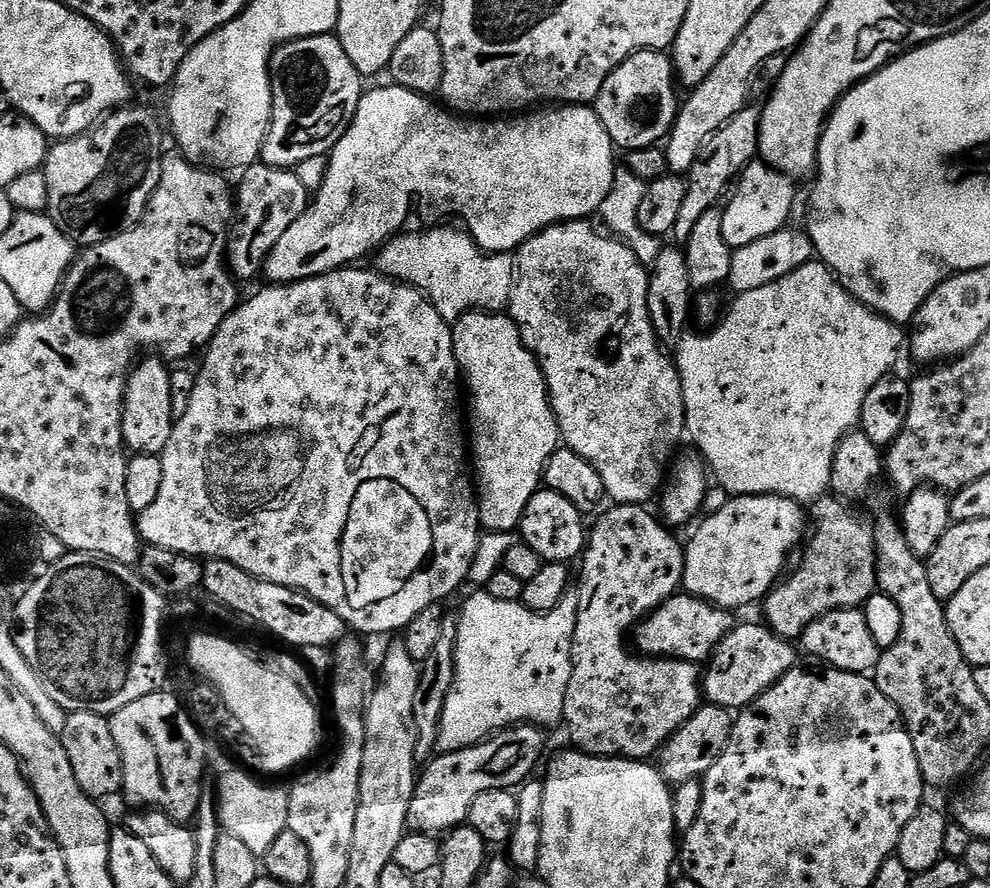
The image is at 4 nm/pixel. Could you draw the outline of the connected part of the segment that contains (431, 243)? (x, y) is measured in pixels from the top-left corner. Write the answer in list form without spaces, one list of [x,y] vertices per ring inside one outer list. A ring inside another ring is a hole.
[[[432,228],[429,232],[408,230],[401,235],[393,236],[375,253],[375,267],[380,275],[387,276],[390,280],[399,280],[401,284],[411,284],[413,288],[424,293],[432,301],[434,310],[438,310],[438,314],[442,314],[446,321],[455,322],[462,314],[477,310],[503,313],[508,307],[512,284],[516,281],[515,259],[506,252],[483,252],[467,231],[457,228]]]

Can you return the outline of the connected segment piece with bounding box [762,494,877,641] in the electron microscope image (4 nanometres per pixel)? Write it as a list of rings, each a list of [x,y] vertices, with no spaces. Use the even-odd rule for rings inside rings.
[[[832,494],[821,496],[811,505],[810,535],[807,537],[806,547],[799,553],[800,561],[797,562],[792,577],[788,581],[785,579],[777,583],[762,604],[765,616],[763,619],[767,627],[785,640],[795,641],[803,637],[806,626],[810,626],[810,622],[814,622],[822,614],[830,614],[834,610],[843,608],[860,608],[877,591],[874,524],[871,519],[867,520],[866,517],[859,516],[852,508],[855,507],[851,503]]]

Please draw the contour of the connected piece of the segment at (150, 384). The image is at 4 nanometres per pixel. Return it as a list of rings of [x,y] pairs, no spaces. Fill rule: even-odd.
[[[159,358],[144,359],[141,359],[128,373],[128,384],[124,387],[124,417],[120,425],[129,453],[160,456],[165,446],[170,442],[174,423],[170,410],[172,372],[169,365]]]

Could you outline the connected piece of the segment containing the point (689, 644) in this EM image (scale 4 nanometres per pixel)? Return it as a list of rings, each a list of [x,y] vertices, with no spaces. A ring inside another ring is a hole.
[[[677,594],[672,596],[662,606],[658,606],[649,615],[644,617],[634,629],[636,636],[635,649],[646,656],[653,658],[667,658],[669,660],[689,660],[691,664],[699,665],[707,661],[726,638],[726,634],[734,627],[733,613],[727,608],[720,608],[717,604],[711,604],[705,600],[699,600],[696,596]]]

